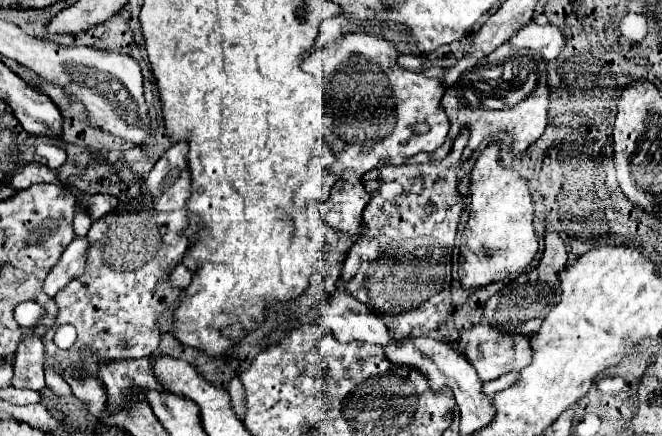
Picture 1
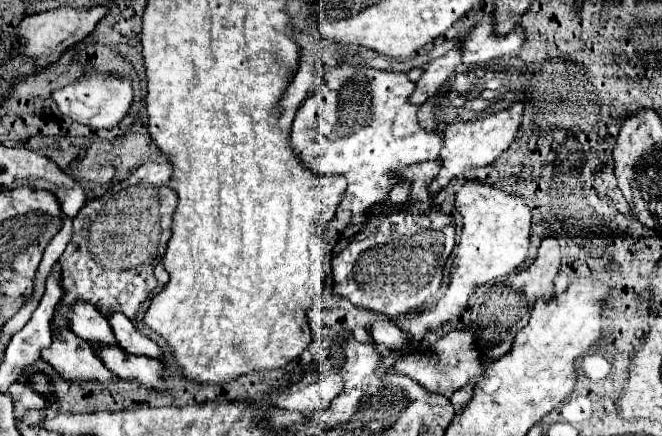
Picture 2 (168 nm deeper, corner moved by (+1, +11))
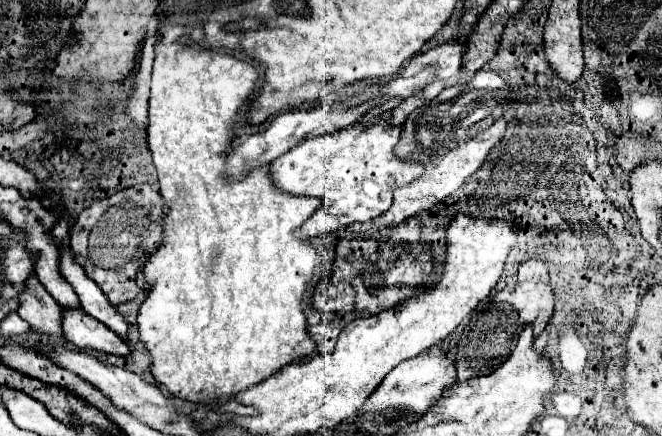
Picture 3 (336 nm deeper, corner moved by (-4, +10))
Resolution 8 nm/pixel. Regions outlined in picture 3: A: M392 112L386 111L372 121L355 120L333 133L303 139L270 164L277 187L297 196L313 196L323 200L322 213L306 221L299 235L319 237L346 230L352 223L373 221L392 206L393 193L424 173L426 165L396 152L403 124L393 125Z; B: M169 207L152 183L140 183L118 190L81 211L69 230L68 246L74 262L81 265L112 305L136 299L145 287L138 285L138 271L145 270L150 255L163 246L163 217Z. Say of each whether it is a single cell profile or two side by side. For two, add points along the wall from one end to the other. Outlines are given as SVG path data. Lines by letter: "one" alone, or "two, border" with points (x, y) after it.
A: one
B: one

